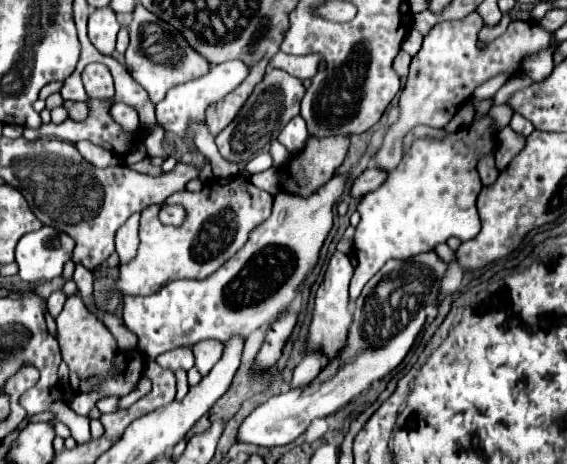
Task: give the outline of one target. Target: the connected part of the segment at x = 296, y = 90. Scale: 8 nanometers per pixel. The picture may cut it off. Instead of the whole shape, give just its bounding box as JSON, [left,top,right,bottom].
[216,68,304,166]

